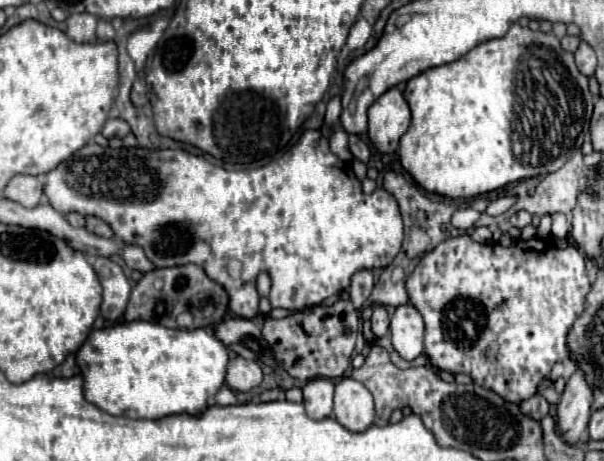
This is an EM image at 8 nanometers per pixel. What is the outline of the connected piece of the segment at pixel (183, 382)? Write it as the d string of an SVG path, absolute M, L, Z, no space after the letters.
M116 322L100 330L92 330L84 346L76 354L76 364L84 380L84 398L100 410L114 416L156 420L176 412L198 416L210 398L224 386L228 352L226 346L208 330L172 330L156 322Z

